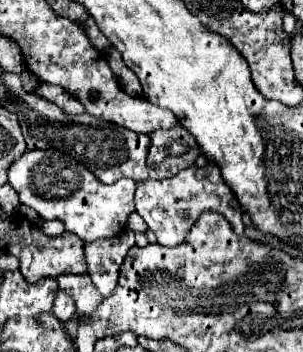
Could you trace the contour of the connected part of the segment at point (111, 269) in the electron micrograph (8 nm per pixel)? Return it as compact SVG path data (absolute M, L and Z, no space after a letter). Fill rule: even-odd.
M130 228L114 238L98 239L86 244L88 274L104 298L112 296L116 290L120 264L132 246L134 232Z

